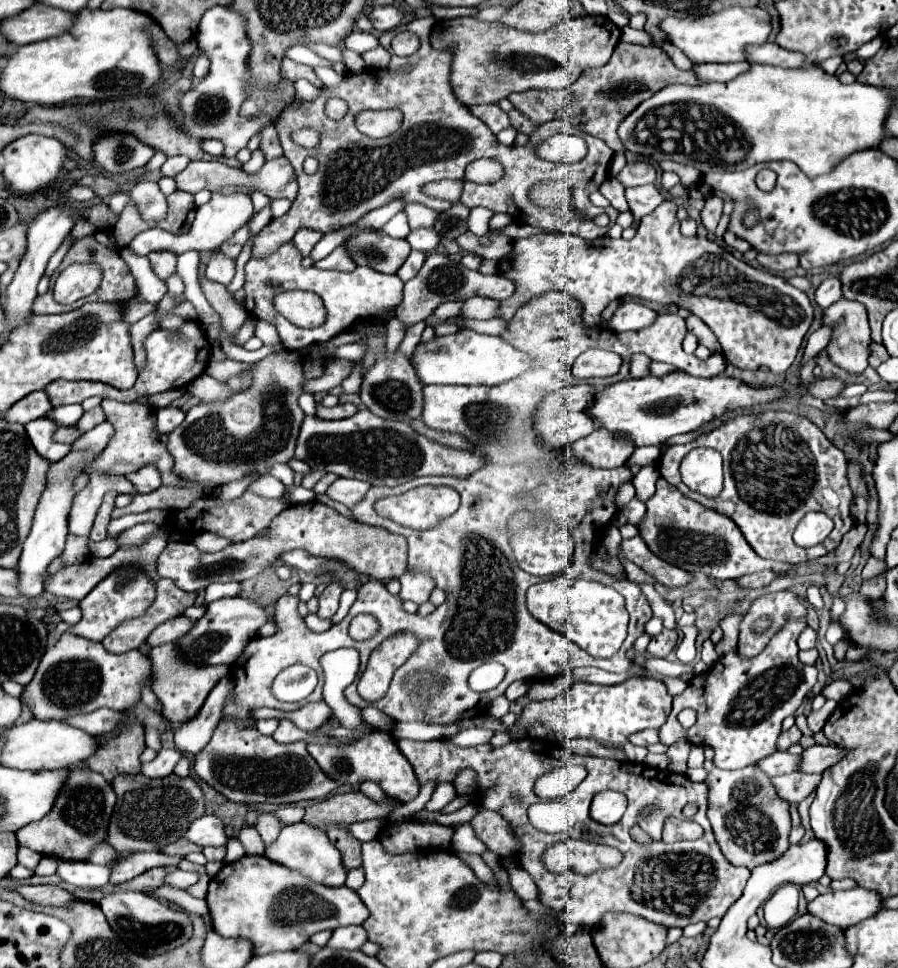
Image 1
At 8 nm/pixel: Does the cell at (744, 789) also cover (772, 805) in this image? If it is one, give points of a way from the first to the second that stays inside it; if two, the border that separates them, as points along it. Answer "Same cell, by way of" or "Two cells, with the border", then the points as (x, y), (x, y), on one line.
Same cell, by way of (756, 799)

